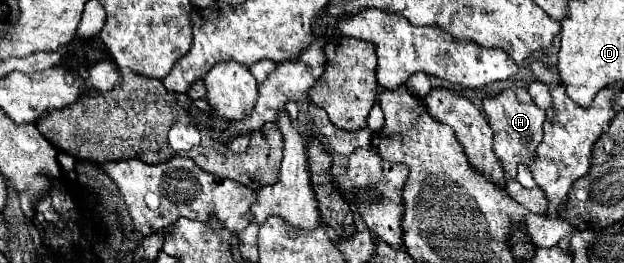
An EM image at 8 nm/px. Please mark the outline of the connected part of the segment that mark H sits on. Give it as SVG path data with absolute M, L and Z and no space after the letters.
M510 88L504 90L492 98L482 100L484 116L494 130L494 152L500 158L506 178L516 178L516 166L518 164L530 164L536 154L536 146L542 142L542 122L546 120L546 112L536 108L530 94L526 94L522 88Z

